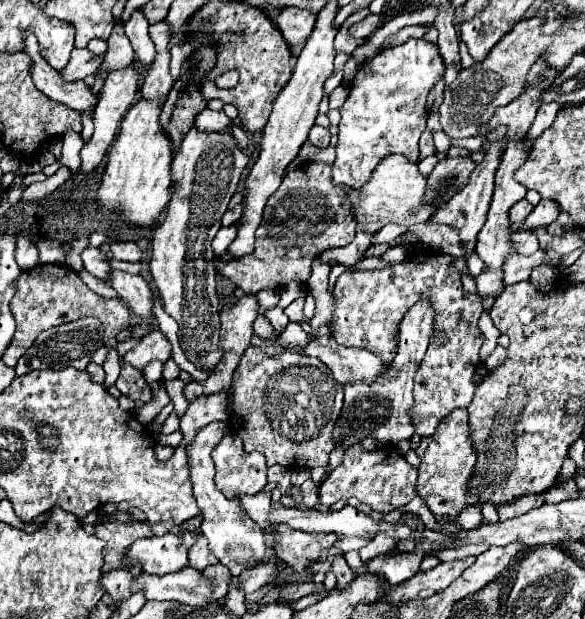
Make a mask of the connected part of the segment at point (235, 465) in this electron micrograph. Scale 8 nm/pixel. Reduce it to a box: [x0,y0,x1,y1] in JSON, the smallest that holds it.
[212,431,268,499]

